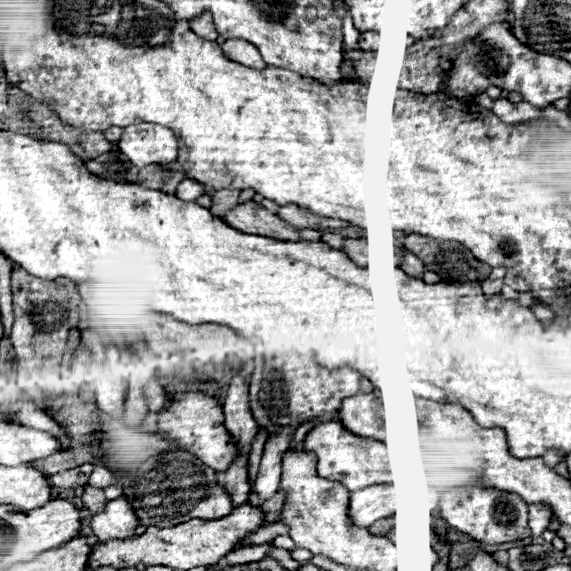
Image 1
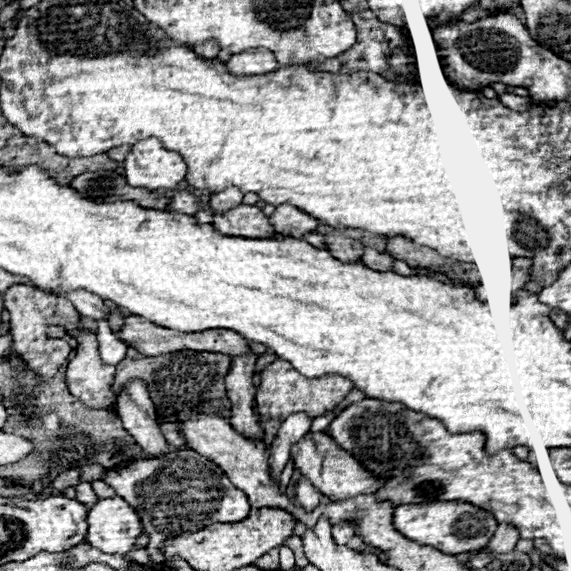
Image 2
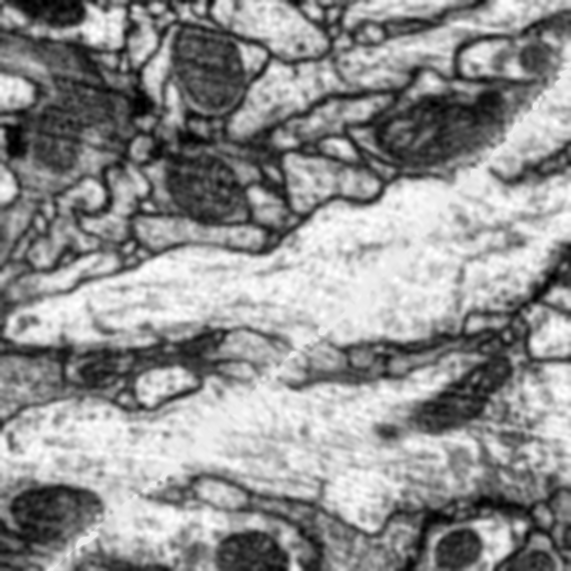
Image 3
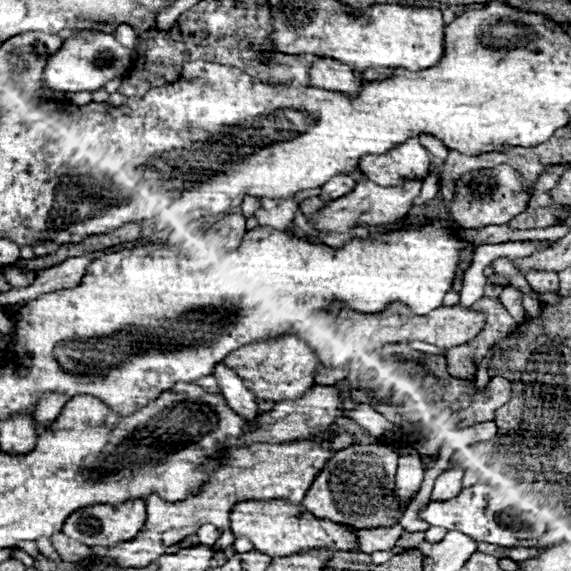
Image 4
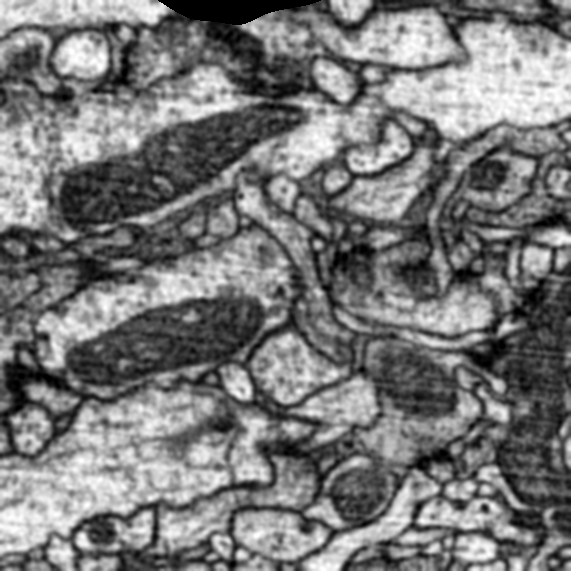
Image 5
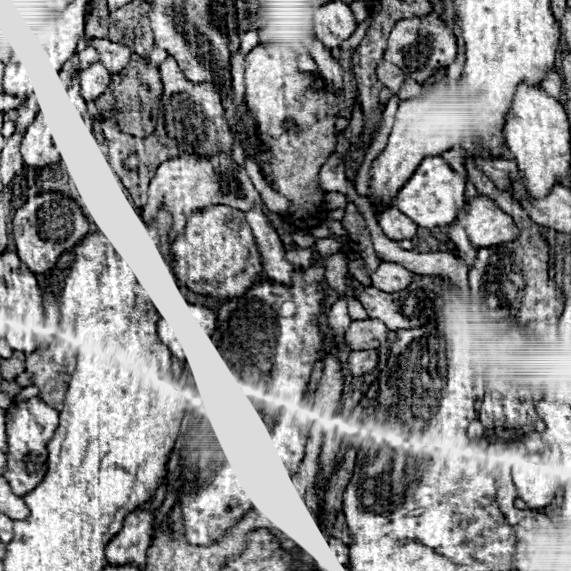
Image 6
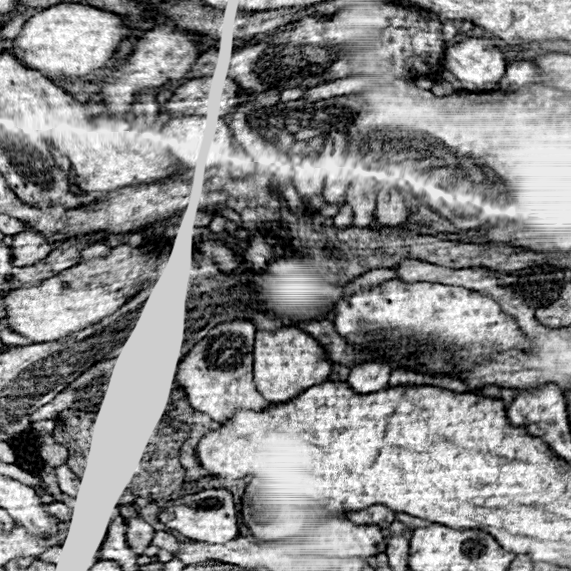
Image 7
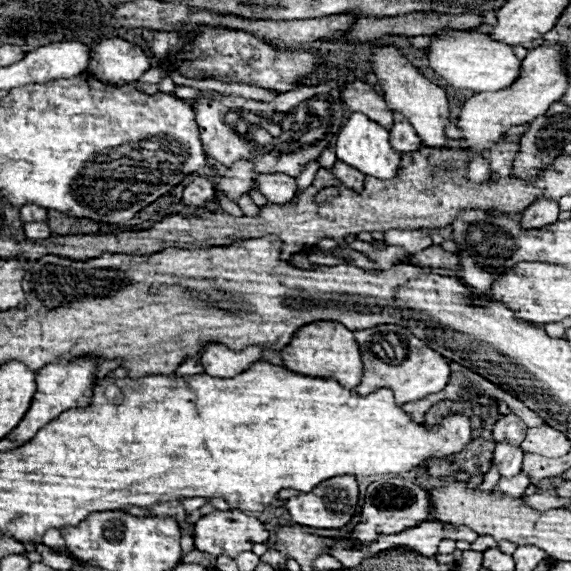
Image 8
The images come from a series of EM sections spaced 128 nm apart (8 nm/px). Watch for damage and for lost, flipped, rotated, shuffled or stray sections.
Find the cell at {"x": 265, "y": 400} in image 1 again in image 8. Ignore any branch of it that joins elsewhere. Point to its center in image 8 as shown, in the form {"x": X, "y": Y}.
{"x": 324, "y": 348}

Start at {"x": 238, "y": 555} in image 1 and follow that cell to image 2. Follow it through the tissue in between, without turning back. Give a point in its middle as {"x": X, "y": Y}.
{"x": 271, "y": 561}

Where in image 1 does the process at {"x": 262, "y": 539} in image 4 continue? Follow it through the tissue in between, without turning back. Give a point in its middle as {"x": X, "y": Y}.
{"x": 195, "y": 544}

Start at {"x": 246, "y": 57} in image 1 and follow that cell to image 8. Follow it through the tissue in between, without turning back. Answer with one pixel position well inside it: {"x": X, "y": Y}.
{"x": 358, "y": 96}

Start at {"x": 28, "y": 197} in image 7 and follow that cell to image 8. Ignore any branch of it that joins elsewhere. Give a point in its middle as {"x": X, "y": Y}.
{"x": 561, "y": 124}

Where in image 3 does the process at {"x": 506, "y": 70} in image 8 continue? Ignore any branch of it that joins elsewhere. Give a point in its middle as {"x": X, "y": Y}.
{"x": 259, "y": 551}

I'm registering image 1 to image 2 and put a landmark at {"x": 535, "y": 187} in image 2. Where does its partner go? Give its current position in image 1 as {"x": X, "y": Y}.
{"x": 512, "y": 195}

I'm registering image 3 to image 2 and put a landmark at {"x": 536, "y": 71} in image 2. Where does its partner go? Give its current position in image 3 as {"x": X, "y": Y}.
{"x": 506, "y": 532}

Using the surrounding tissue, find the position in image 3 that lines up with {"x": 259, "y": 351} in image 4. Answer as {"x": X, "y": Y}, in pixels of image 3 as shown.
{"x": 333, "y": 205}

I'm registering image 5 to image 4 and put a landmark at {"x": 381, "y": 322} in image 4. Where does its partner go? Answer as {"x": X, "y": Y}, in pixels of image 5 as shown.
{"x": 374, "y": 316}

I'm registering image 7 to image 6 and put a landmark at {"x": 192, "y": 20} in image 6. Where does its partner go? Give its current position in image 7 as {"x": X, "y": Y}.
{"x": 11, "y": 390}

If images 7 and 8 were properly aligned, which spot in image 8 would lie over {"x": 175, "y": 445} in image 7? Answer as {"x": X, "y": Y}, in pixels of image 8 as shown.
{"x": 435, "y": 436}

